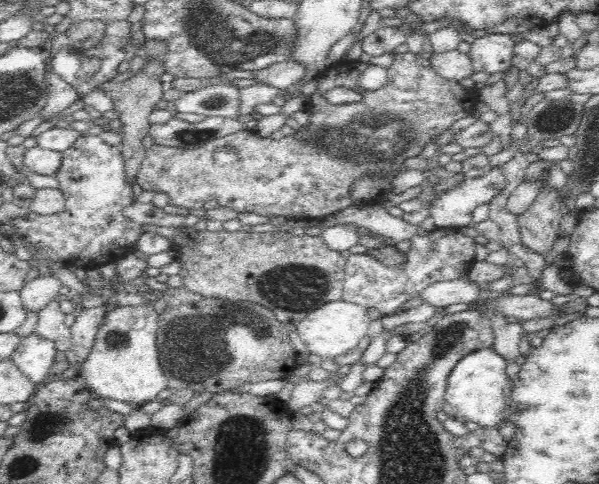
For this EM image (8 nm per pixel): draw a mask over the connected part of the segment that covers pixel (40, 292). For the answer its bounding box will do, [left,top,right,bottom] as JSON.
[19,272,61,313]

